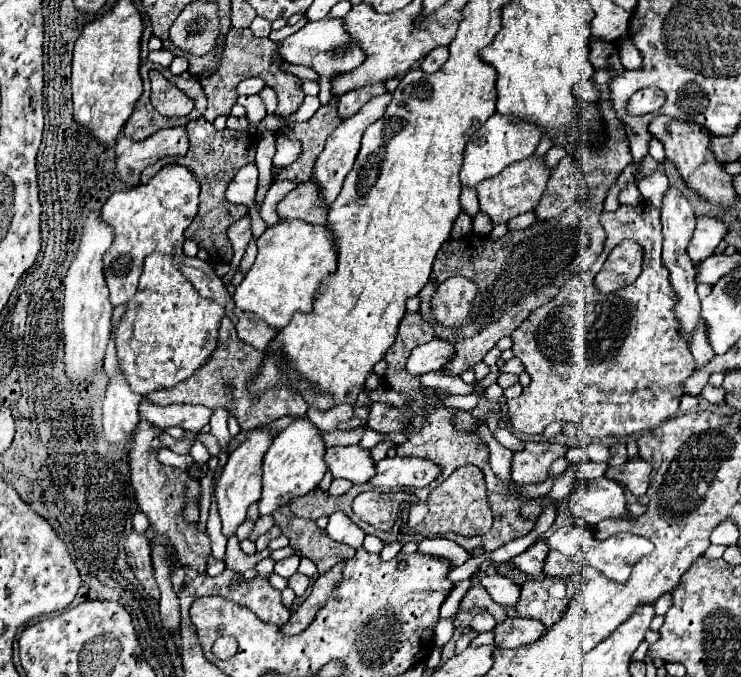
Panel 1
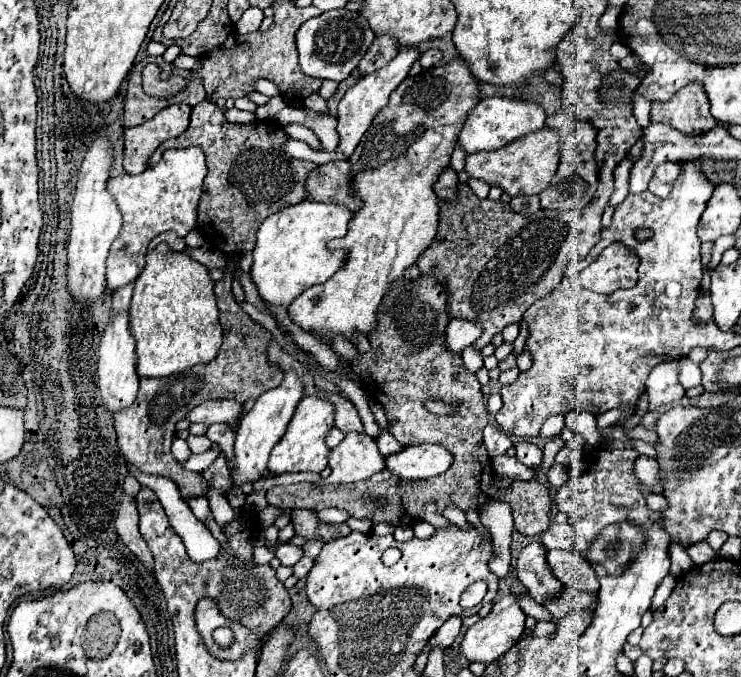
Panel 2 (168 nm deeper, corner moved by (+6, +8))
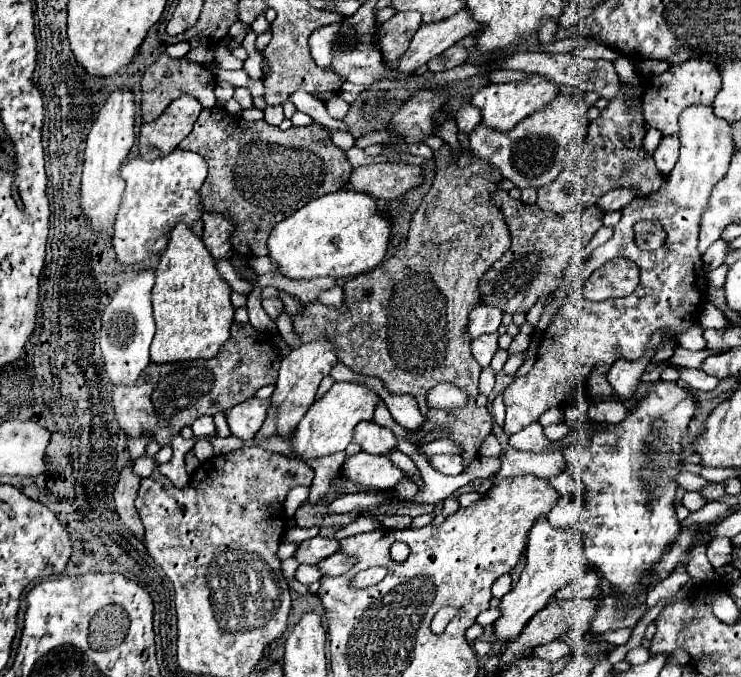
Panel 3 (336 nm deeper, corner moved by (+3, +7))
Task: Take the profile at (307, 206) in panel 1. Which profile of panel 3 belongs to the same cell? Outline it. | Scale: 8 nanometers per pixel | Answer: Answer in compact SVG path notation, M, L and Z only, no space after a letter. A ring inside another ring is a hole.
M371 163L351 171L343 189L367 193L375 201L389 201L421 185L421 167L405 163Z

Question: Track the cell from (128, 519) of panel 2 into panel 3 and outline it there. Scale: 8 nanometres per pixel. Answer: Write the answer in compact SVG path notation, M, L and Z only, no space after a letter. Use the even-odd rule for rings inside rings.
M131 463L121 471L121 477L117 481L117 487L115 487L115 509L119 513L119 519L121 523L137 537L137 539L143 539L143 525L141 525L141 519L135 511L135 497L137 497L137 489L139 489L139 477L131 473Z

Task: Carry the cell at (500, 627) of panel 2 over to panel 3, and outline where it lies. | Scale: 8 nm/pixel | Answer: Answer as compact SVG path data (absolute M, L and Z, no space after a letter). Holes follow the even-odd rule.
M541 517L529 533L527 565L521 573L521 579L513 587L513 591L501 599L501 605L499 605L501 617L493 623L493 637L497 637L501 643L515 641L519 637L521 629L527 625L527 621L549 603L549 599L555 595L555 591L559 587L563 587L567 581L579 577L587 569L591 569L591 565L587 565L587 557L583 557L579 531L555 529L549 525L549 521L545 517Z

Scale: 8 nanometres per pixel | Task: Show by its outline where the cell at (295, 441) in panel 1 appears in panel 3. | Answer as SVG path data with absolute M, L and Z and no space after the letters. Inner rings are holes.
M337 381L321 399L317 399L305 417L299 421L293 439L291 439L291 453L301 461L311 461L319 457L333 455L343 451L353 437L353 429L363 419L373 419L373 409L377 405L377 393L359 383L345 383Z

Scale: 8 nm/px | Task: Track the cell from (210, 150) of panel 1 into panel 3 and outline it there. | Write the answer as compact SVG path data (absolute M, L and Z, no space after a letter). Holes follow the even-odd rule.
M221 105L211 109L203 109L199 119L195 121L193 131L181 141L183 149L195 151L207 159L209 175L201 187L201 203L209 213L221 213L229 217L233 223L231 247L239 255L267 255L265 241L275 227L275 223L293 215L305 203L323 197L327 193L335 193L347 181L351 173L351 165L345 153L333 145L329 133L319 125L311 127L291 127L281 131L267 121L243 121L243 117L235 117L227 113Z

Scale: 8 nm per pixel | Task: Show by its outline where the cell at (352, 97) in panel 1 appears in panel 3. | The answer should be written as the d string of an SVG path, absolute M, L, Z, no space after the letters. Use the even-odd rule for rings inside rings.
M417 11L395 13L389 21L379 27L379 49L383 55L383 63L393 63L405 53L415 29L419 29L421 17Z

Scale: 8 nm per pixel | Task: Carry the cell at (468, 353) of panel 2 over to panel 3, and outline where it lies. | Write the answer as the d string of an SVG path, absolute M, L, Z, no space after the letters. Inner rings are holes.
M493 333L493 335L483 335L483 337L477 337L473 339L473 357L477 359L477 363L485 369L489 367L495 351L497 351L497 339L499 335Z

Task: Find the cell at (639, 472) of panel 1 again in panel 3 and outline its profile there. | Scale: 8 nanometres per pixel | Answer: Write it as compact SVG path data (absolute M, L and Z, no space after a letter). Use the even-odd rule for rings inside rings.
M681 471L677 477L675 477L675 483L685 489L685 491L699 491L707 485L707 481L695 473L689 473L689 471Z

